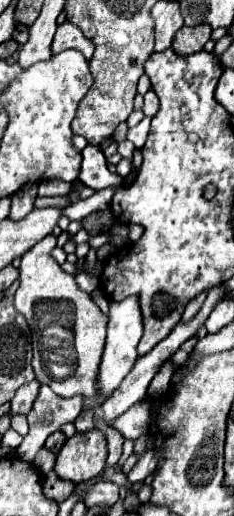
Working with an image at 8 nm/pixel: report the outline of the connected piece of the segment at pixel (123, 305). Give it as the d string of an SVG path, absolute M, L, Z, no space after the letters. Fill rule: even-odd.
M128 295L120 301L110 301L106 347L104 347L104 355L102 355L102 363L100 363L100 371L98 371L100 395L94 397L94 399L86 399L84 409L92 409L94 405L100 405L102 401L106 401L136 363L136 357L138 357L136 355L136 345L142 337L142 313L140 313L140 301L138 299L140 297L136 297L136 295Z

